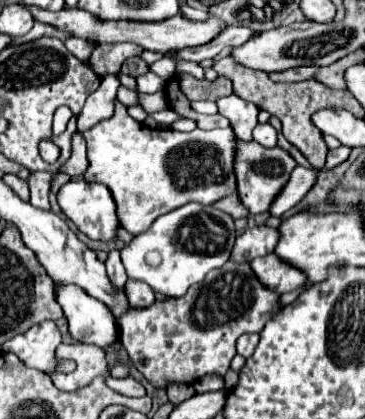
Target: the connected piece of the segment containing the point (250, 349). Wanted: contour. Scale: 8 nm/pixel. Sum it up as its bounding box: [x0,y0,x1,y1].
[237,334,259,358]

